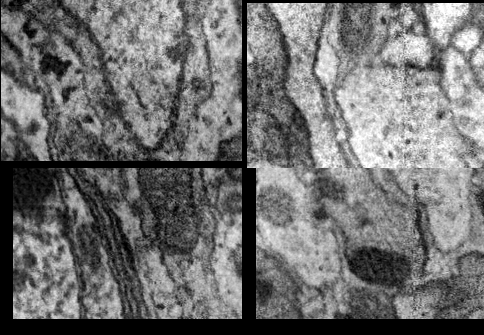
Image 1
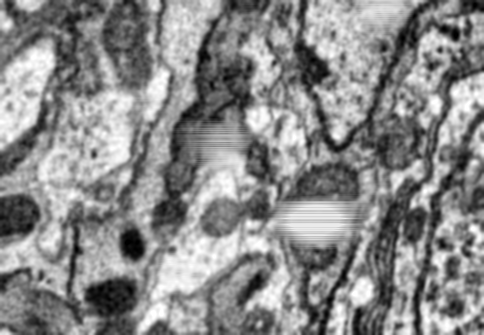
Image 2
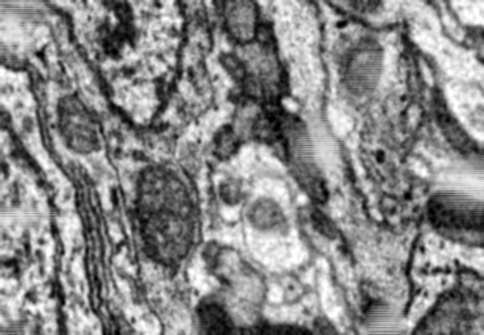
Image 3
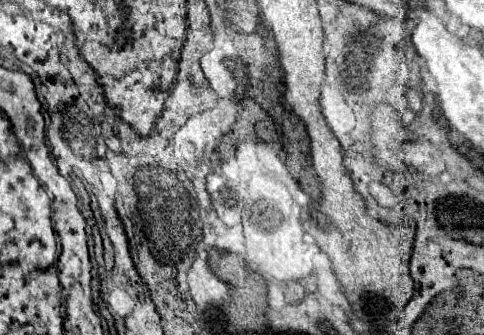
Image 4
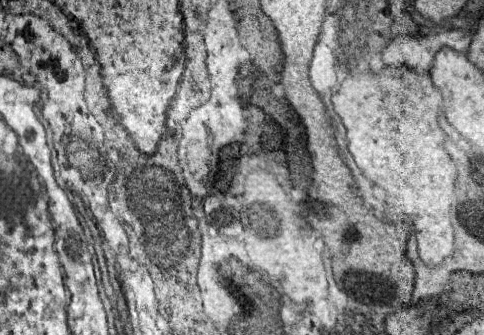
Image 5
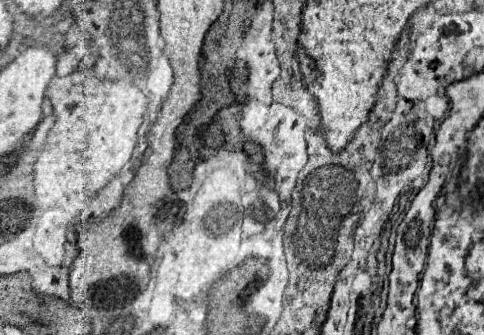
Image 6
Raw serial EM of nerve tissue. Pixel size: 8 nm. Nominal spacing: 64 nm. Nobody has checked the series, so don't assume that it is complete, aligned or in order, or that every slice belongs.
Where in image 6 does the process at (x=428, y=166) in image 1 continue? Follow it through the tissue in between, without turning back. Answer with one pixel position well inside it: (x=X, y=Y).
(x=96, y=121)

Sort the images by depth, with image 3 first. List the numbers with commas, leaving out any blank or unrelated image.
3, 4, 2, 6, 5, 1

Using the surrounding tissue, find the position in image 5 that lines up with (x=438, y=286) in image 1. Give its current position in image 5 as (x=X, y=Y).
(x=425, y=302)

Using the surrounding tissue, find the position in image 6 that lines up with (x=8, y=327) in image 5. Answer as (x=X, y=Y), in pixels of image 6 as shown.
(x=475, y=327)

